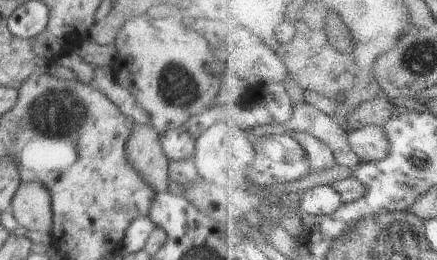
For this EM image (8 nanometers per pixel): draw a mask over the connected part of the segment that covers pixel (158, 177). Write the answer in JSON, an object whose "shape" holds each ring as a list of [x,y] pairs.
{"shape":[[[136,123],[126,147],[129,164],[155,194],[168,191],[169,184],[170,160],[163,152],[160,136],[153,127]]]}

